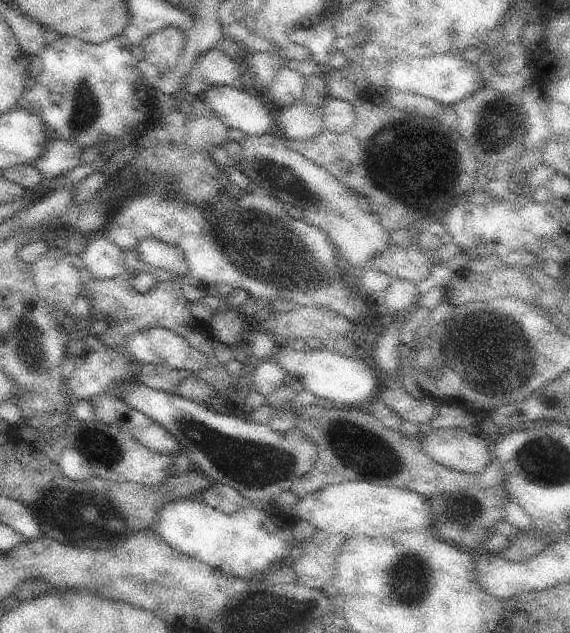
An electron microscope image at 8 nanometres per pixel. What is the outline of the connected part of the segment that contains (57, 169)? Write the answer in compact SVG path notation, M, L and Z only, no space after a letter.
M72 140L48 141L46 153L35 164L42 178L53 180L80 166L84 149Z

